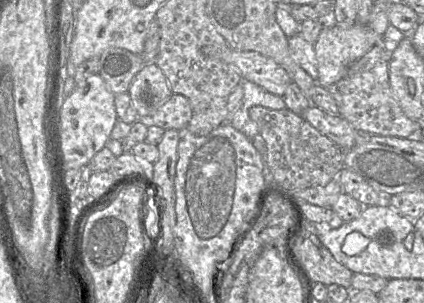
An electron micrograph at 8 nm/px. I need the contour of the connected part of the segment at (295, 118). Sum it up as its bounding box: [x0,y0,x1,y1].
[249,106,345,192]

